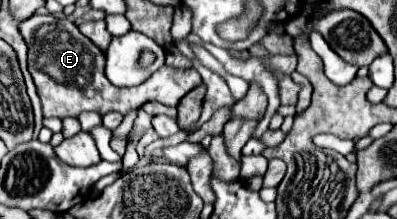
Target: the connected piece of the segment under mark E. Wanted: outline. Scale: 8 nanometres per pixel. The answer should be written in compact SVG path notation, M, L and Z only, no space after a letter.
M31 16L19 24L19 32L29 48L29 72L37 86L37 96L41 100L45 118L79 116L85 110L95 110L101 116L111 110L127 114L133 108L141 108L149 100L177 106L187 92L201 84L201 76L195 68L175 70L171 66L163 66L139 86L115 88L105 76L105 54L99 52L91 40L83 38L79 28L69 18Z

